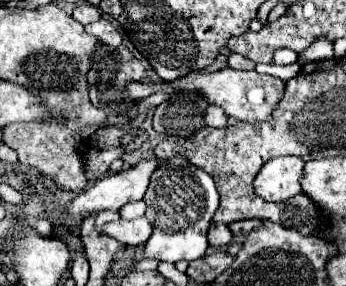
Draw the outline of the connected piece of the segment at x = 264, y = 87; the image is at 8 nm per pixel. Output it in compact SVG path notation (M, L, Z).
M222 69L216 73L190 73L174 83L162 83L162 85L144 85L144 83L132 83L128 93L134 99L146 99L148 95L156 91L172 91L172 89L184 89L184 91L198 91L202 93L208 103L214 103L226 111L228 117L234 117L238 121L264 121L270 117L270 113L276 109L280 97L284 95L284 83L272 75L260 75L258 71L236 71L236 69Z

